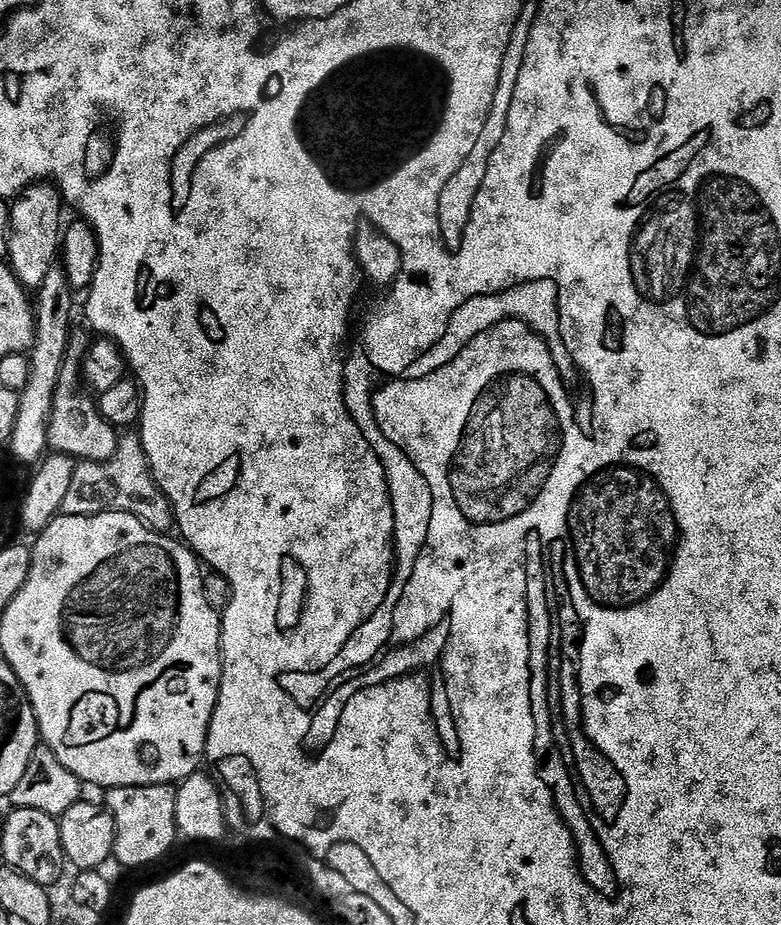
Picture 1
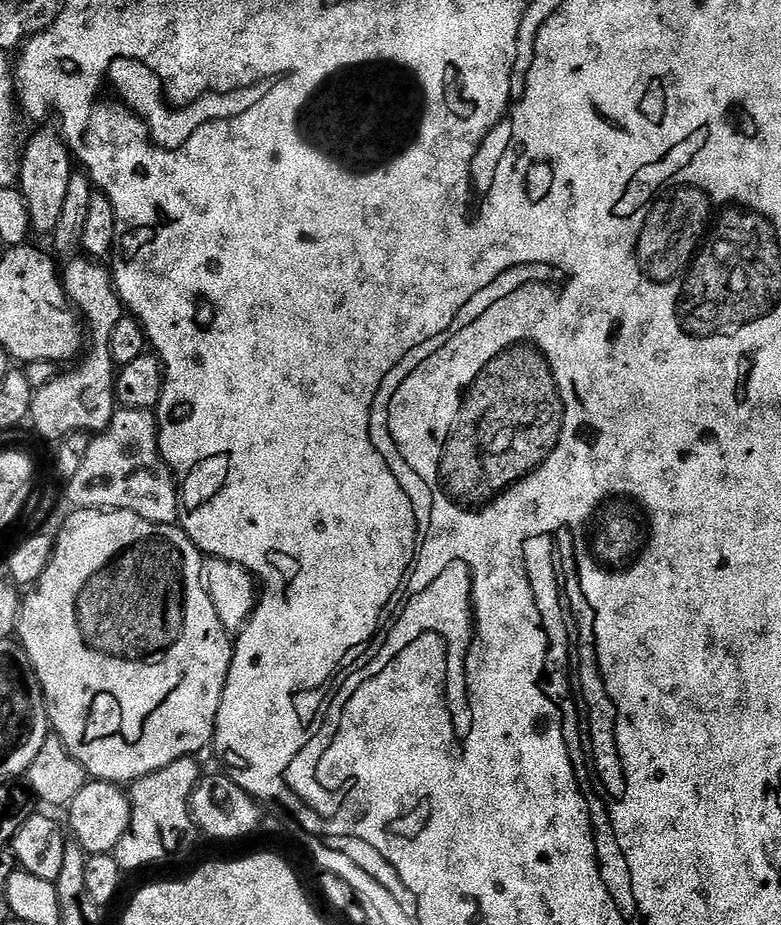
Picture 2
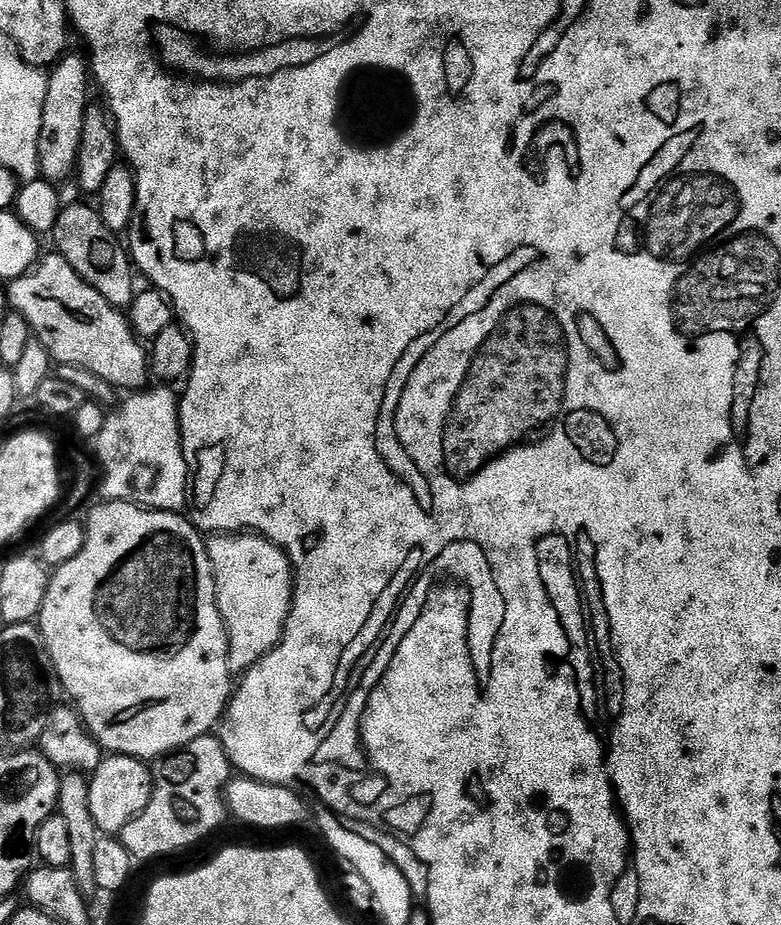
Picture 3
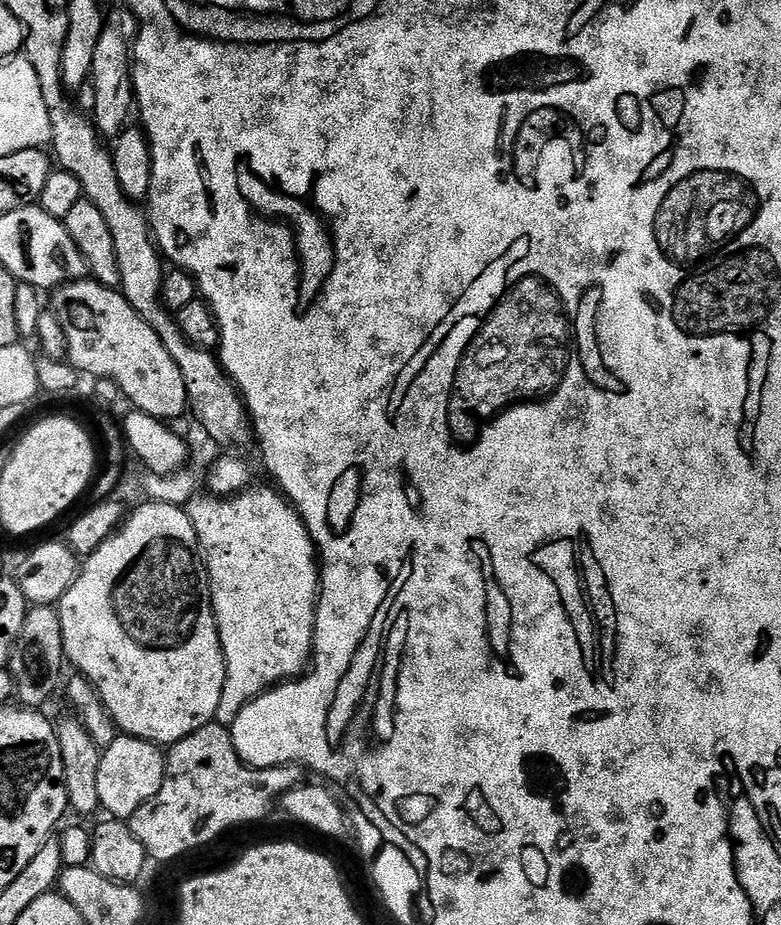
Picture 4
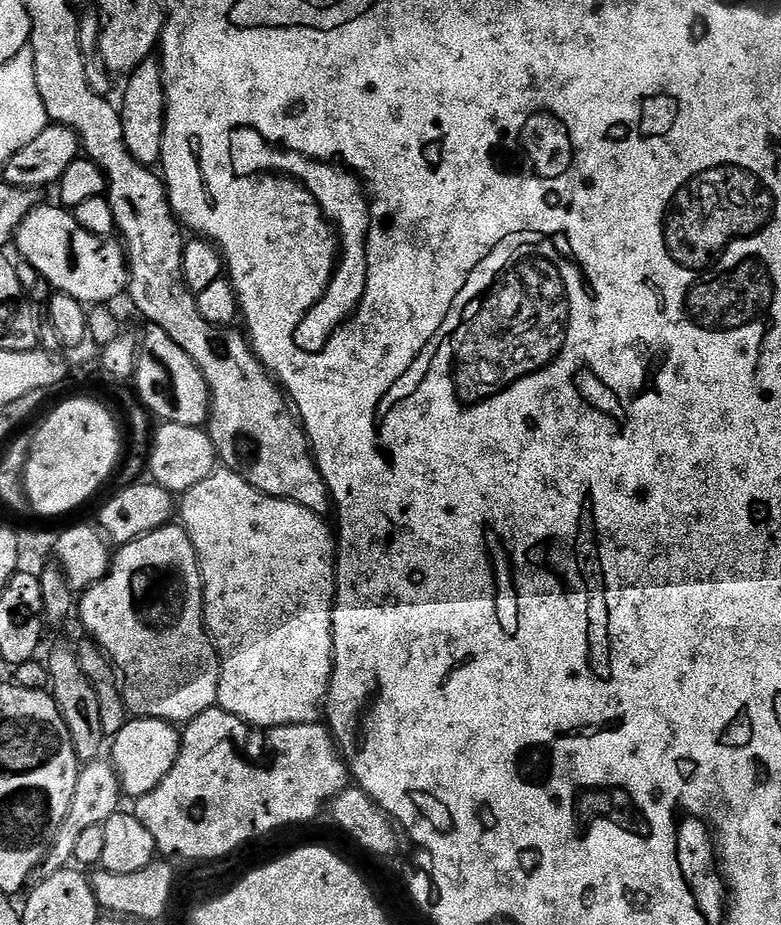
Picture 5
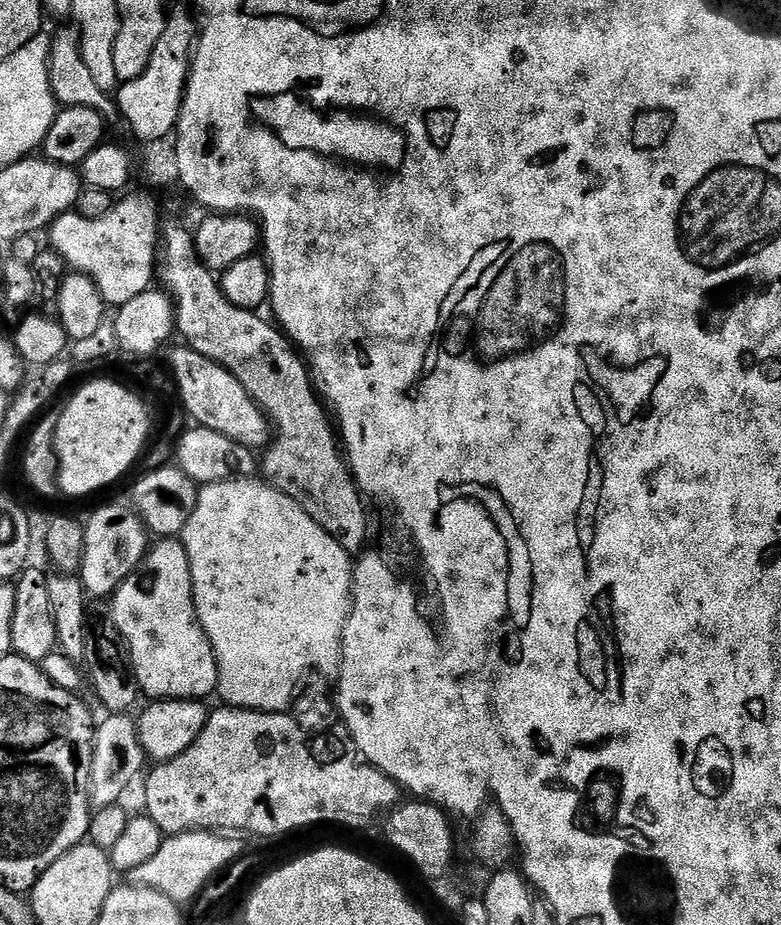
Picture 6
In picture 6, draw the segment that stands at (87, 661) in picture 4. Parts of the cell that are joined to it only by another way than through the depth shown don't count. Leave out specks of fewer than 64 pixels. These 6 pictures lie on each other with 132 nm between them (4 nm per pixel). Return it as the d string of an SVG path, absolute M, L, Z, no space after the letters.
M164 538L153 543L140 567L116 589L110 603L115 631L122 637L127 655L132 655L130 672L135 687L143 695L145 692L149 701L203 701L208 698L204 696L215 693L216 655L196 613L190 562L179 539Z

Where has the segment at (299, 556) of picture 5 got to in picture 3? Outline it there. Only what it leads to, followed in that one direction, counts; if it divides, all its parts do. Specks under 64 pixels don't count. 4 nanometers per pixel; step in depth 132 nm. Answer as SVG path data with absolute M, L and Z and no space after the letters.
M216 534L207 541L208 557L212 563L212 573L214 574L214 582L216 583L216 601L218 602L218 610L222 614L222 622L226 626L226 634L228 635L228 665L234 674L243 674L249 668L253 668L256 663L267 653L272 651L280 639L284 637L284 627L288 621L288 615L292 609L292 563L288 561L288 556L276 544L271 544L265 536L259 534Z

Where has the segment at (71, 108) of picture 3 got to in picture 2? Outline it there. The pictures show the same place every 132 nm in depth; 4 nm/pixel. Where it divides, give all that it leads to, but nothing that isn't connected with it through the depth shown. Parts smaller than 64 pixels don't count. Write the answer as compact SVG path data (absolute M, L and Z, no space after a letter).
M59 127L44 128L41 132L33 134L28 145L23 145L18 187L30 210L33 233L50 234L54 226L58 226L58 218L62 218L62 205L66 198L66 189L70 187L73 171L72 149L68 147L68 141L64 139Z

